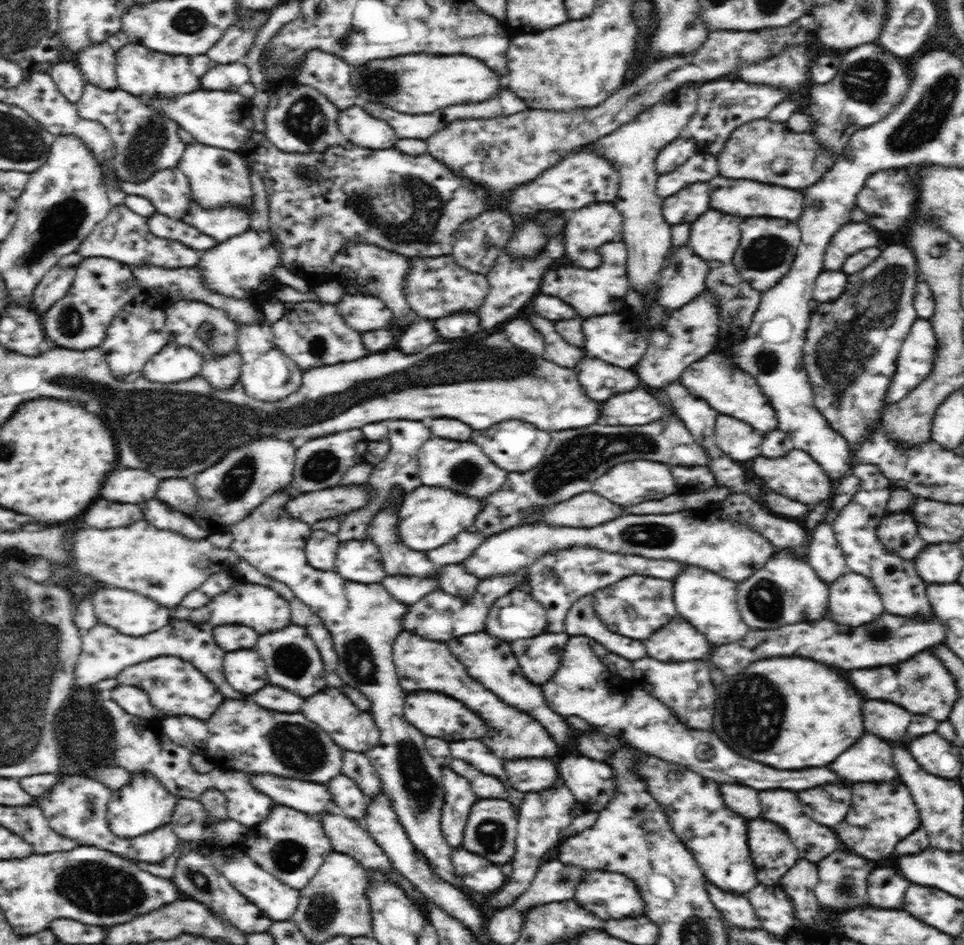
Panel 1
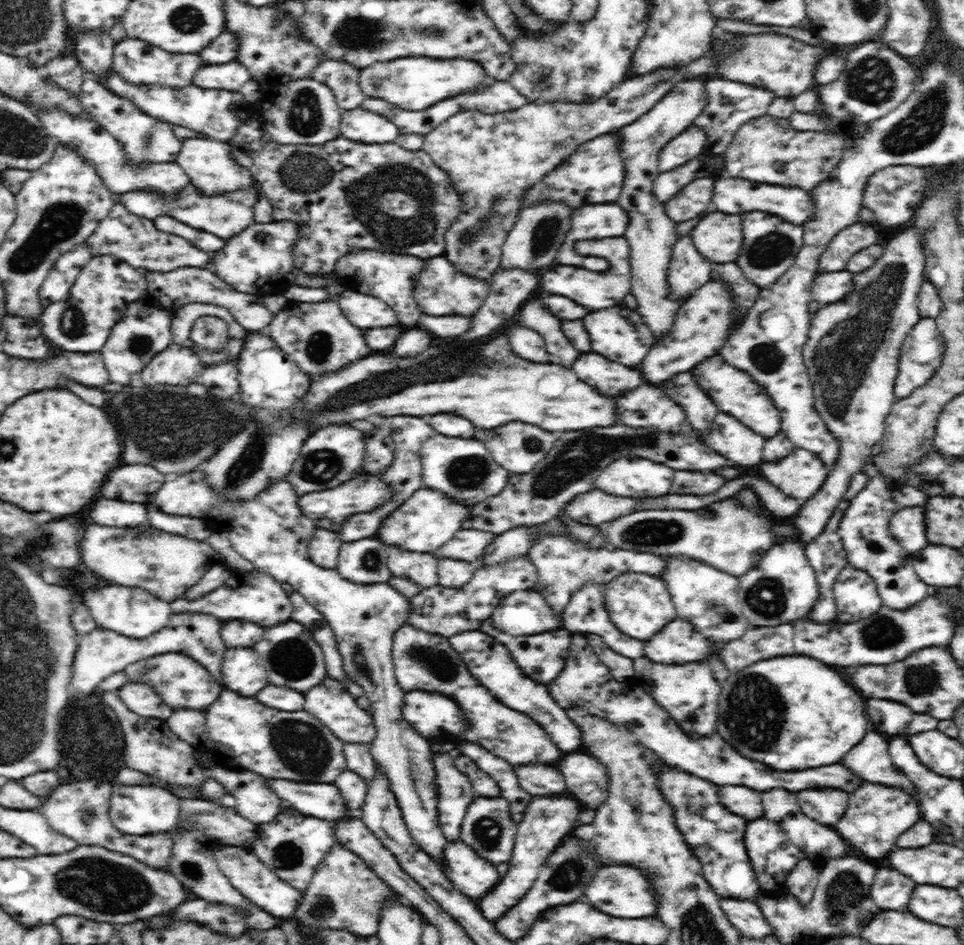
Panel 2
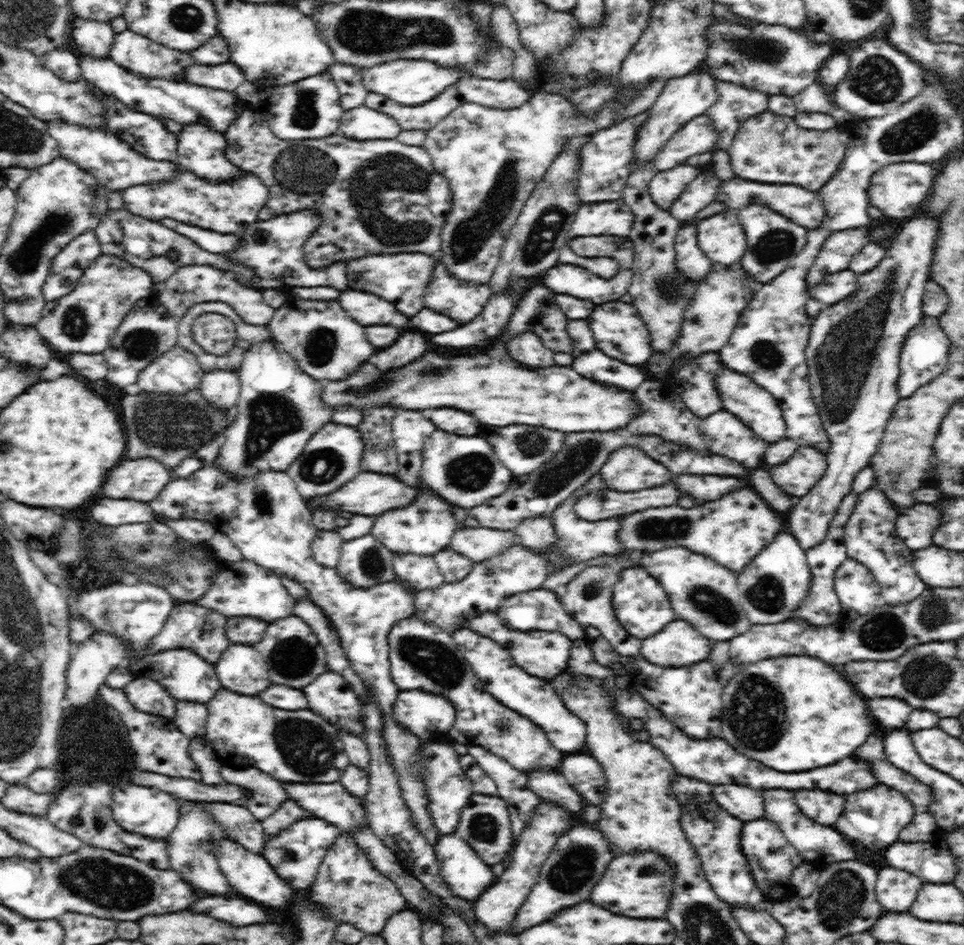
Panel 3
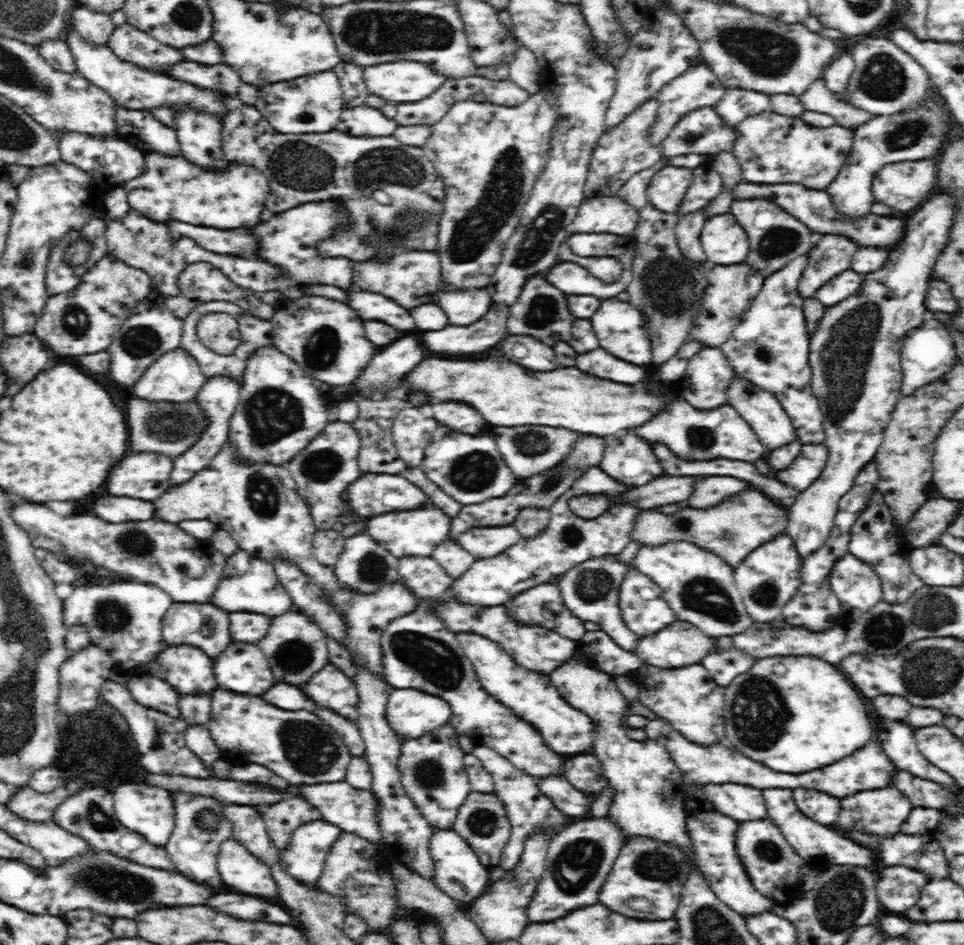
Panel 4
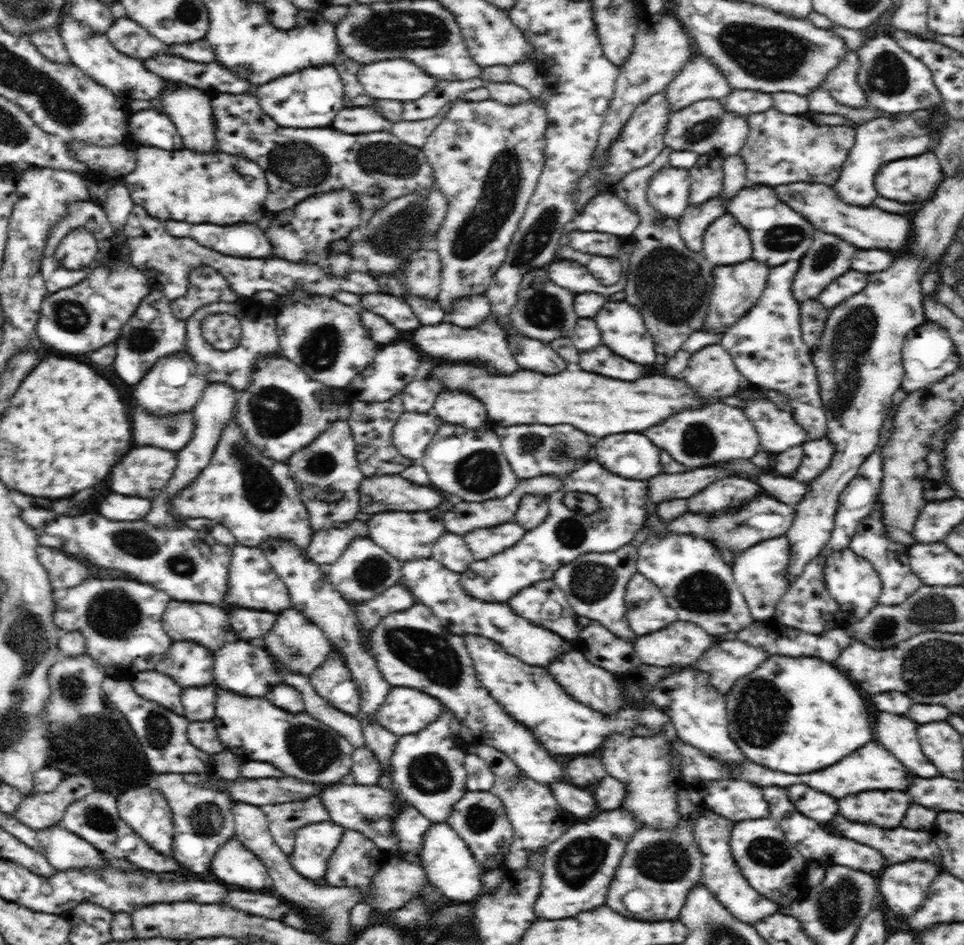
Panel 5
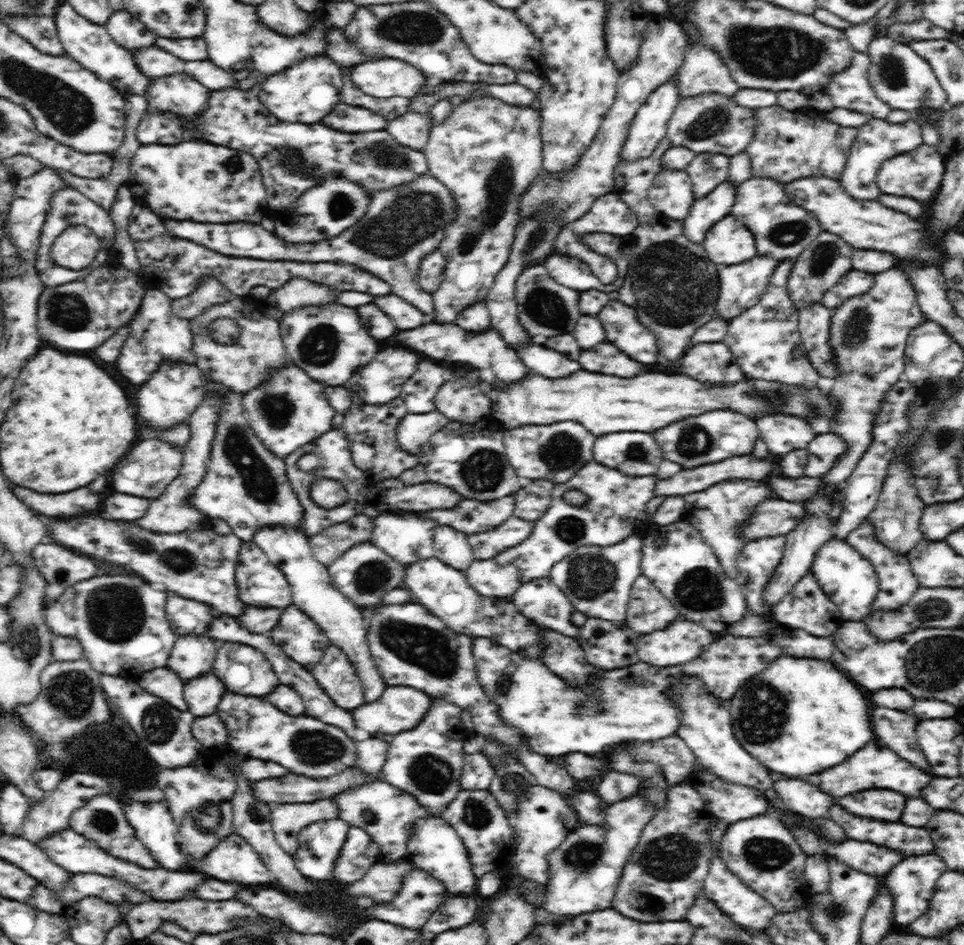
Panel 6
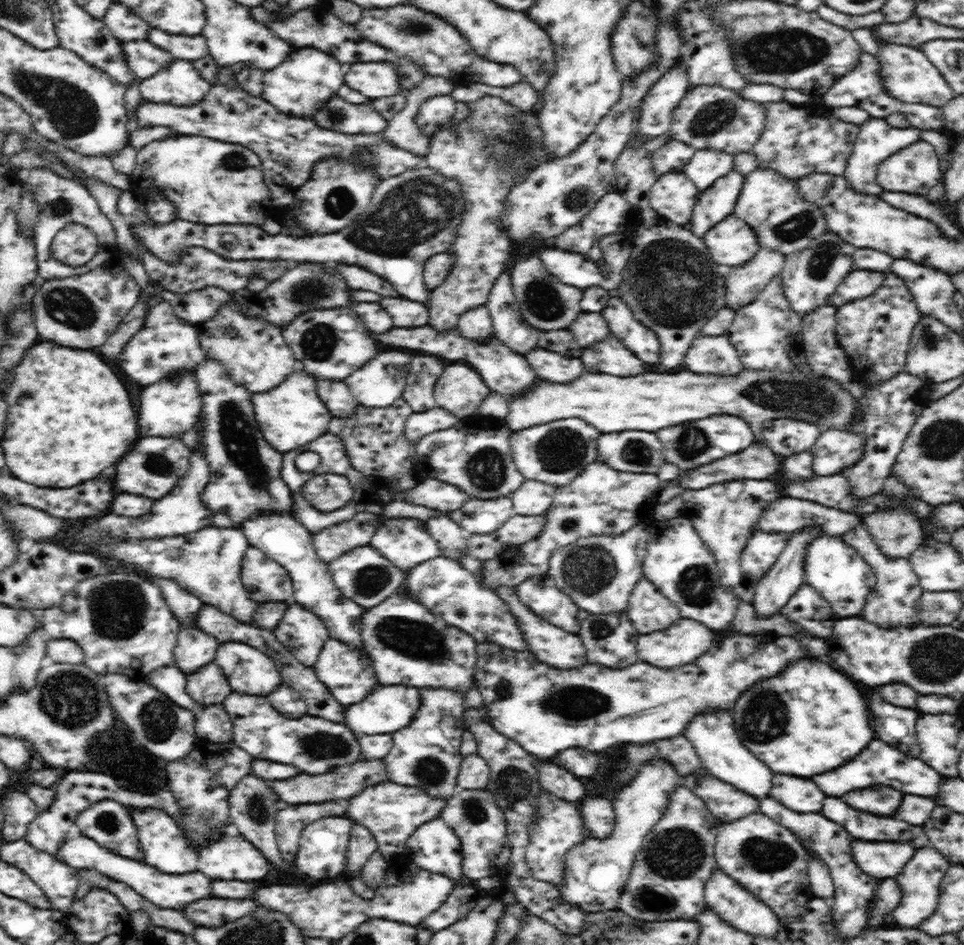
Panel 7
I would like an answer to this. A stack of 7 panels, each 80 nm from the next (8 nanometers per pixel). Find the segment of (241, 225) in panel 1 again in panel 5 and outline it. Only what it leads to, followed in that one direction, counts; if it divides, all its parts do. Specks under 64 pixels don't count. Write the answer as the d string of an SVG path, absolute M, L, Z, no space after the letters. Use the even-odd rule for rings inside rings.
M142 146L136 149L136 168L122 178L122 184L131 194L136 205L160 221L186 220L190 224L218 224L230 226L240 222L256 222L265 211L265 200L269 193L264 169L245 156L228 152L199 152L198 149L162 149Z

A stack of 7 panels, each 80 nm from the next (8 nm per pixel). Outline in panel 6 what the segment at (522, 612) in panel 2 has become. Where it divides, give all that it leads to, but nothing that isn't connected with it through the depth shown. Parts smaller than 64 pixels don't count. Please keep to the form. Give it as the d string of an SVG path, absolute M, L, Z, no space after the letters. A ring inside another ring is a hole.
M549 576L521 584L510 601L521 615L540 626L570 638L579 635L580 627L572 623L574 605Z

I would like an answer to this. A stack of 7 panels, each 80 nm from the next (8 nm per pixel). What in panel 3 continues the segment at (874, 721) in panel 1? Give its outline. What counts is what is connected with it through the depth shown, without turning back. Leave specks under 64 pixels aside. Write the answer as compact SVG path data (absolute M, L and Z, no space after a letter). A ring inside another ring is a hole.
M876 698L868 700L868 708L872 716L884 726L884 728L904 728L908 723L908 717L913 712L907 702L896 698Z

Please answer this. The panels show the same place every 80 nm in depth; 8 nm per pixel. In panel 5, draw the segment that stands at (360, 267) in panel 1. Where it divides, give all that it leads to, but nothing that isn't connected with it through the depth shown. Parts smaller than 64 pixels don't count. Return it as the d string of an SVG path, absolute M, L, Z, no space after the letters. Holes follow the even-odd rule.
M430 247L417 252L412 260L400 272L400 276L374 276L380 292L392 294L392 296L428 296L430 300L436 300L436 292L440 292L442 264L438 252Z

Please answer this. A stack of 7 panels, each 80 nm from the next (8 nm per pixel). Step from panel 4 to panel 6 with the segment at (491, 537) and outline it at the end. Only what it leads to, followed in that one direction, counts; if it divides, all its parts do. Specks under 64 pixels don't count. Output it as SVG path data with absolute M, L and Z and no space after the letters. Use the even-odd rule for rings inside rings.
M514 517L506 520L496 528L467 534L475 560L488 560L499 552L520 544L527 539L535 522Z

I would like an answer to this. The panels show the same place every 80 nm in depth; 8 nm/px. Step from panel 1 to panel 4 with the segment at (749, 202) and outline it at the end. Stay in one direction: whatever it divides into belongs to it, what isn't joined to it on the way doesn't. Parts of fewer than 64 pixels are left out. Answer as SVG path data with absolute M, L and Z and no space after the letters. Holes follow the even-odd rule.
M748 181L739 182L732 188L733 200L740 199L740 196L756 196L754 192L760 194L768 194L776 200L776 204L780 204L780 208L786 209L792 216L798 217L808 228L811 228L815 236L828 234L840 234L842 236L850 236L852 240L856 240L854 244L862 246L894 246L902 236L904 236L904 220L900 218L886 218L876 214L846 216L844 213L836 209L834 201L827 189L806 188L803 184L756 184Z

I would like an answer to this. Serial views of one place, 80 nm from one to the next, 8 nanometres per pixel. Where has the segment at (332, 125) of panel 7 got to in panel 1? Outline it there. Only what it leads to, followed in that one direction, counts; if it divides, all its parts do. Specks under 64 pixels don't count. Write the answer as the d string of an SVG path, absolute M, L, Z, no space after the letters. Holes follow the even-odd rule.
M360 106L339 109L337 123L346 141L362 148L394 148L399 140L387 122L372 118Z

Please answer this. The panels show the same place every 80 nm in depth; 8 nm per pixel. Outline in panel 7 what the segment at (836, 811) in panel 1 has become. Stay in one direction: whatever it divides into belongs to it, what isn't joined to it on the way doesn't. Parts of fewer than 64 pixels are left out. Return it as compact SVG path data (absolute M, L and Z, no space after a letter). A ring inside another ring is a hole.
M776 774L772 780L770 796L794 812L822 812L824 792L806 778Z

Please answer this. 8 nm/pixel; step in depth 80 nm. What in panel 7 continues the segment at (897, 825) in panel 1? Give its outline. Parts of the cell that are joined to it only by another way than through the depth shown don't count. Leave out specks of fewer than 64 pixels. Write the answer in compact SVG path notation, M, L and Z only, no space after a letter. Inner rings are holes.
M888 786L862 788L856 792L844 794L842 800L846 804L852 804L852 808L856 808L860 812L868 812L874 816L894 817L902 802L902 791L888 788Z

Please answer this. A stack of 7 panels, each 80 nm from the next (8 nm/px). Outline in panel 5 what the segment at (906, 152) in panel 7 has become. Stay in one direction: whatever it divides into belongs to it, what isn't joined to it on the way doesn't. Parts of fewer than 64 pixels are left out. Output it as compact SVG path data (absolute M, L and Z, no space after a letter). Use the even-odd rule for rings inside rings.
M922 152L920 156L904 157L892 160L880 167L875 176L875 189L879 196L896 202L922 202L936 194L936 187L943 179L942 165L938 157L931 152Z

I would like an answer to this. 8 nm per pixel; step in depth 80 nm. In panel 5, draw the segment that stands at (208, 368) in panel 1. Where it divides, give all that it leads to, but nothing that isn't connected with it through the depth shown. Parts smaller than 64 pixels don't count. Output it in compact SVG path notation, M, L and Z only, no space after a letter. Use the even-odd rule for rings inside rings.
M215 382L207 384L200 400L196 402L192 408L196 428L194 428L194 434L192 434L190 442L178 452L176 476L172 476L172 480L168 482L168 488L166 488L160 496L156 496L156 498L152 500L152 510L150 510L150 514L146 516L146 522L150 522L152 526L178 526L178 524L184 526L183 520L182 522L178 522L178 520L174 520L174 518L170 516L170 512L168 512L168 502L170 502L170 498L172 498L176 492L180 492L180 488L188 486L196 476L208 466L216 444L220 442L222 428L234 417L237 397L238 393L226 383Z

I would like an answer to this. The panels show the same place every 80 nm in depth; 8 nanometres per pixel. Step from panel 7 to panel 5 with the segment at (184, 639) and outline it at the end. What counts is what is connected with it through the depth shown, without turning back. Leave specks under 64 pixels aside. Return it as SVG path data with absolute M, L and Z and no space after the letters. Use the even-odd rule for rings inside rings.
M194 640L173 642L155 670L167 673L184 688L206 686L213 682L213 651Z

